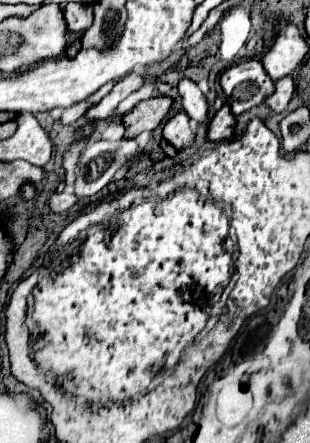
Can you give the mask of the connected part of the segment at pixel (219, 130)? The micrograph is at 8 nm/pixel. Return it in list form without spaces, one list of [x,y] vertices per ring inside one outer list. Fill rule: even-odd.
[[[225,103],[209,121],[207,125],[207,139],[209,141],[223,141],[229,139],[233,135],[233,125],[235,125],[235,117],[231,115],[229,105]]]

